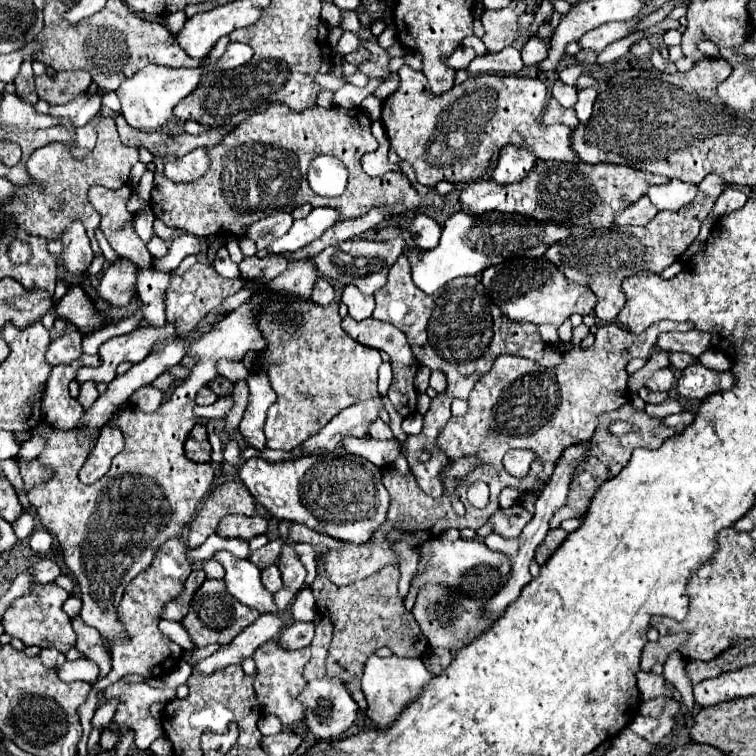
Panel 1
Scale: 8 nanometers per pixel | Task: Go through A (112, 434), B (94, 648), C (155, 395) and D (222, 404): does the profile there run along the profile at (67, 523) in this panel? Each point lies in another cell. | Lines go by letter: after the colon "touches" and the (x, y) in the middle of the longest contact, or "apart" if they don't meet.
A: touches (111, 461)
B: touches (95, 628)
C: touches (145, 411)
D: touches (193, 411)

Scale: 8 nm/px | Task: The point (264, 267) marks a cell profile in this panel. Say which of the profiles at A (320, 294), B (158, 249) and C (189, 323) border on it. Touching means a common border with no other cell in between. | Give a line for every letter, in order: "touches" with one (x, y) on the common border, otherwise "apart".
A: apart
B: apart
C: touches (246, 277)

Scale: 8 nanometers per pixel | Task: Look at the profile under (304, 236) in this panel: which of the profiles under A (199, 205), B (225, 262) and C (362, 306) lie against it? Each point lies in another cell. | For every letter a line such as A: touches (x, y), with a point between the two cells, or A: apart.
A: touches (331, 208)
B: apart
C: apart

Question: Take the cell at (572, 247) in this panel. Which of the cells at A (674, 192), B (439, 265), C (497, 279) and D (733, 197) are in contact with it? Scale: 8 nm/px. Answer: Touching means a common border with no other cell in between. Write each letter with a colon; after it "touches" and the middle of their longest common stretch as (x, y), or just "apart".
A: touches (683, 205)
B: touches (558, 242)
C: touches (573, 281)
D: touches (716, 200)

